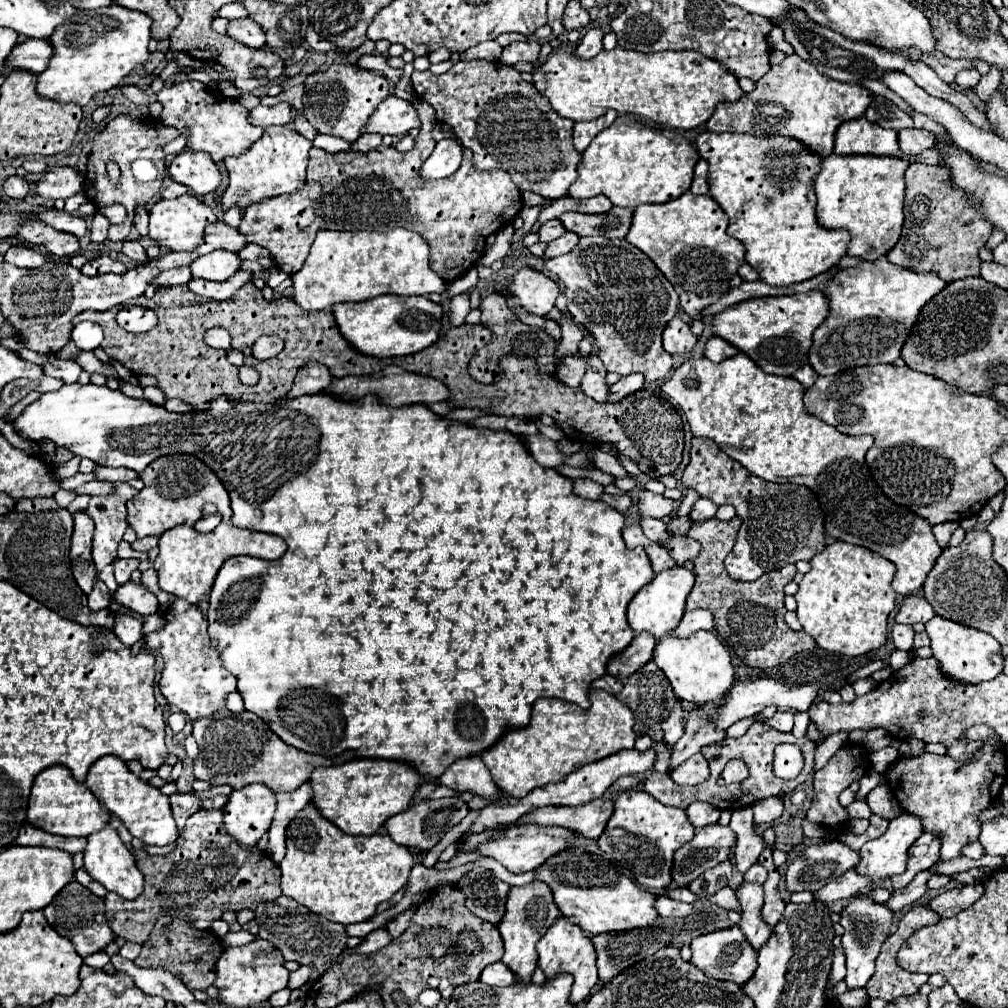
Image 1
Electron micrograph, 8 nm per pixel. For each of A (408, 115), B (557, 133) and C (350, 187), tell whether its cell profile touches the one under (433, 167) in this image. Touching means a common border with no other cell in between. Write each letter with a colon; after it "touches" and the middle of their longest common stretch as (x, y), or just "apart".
A: apart
B: touches (458, 142)
C: touches (443, 177)

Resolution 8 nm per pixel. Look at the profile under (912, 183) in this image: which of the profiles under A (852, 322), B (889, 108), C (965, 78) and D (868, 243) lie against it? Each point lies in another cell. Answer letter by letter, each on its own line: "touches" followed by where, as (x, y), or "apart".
A: touches (916, 270)
B: apart
C: apart
D: touches (902, 210)

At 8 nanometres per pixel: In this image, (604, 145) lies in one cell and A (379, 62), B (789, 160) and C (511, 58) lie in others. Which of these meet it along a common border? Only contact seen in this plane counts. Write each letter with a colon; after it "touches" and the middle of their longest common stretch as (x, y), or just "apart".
A: apart
B: touches (697, 152)
C: apart

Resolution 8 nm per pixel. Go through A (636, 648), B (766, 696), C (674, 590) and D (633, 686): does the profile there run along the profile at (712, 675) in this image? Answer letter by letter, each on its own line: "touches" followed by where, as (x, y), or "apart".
A: touches (653, 649)
B: touches (729, 689)
C: touches (664, 634)
D: touches (667, 678)

